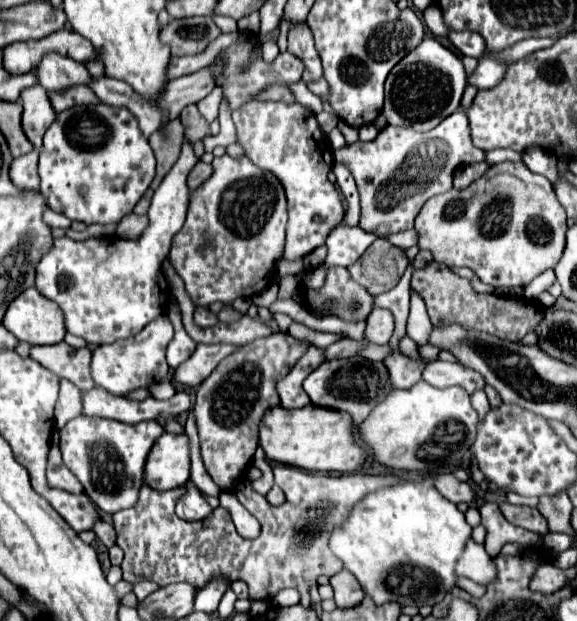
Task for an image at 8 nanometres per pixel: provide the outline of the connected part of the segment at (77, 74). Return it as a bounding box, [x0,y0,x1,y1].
[37,54,91,92]

